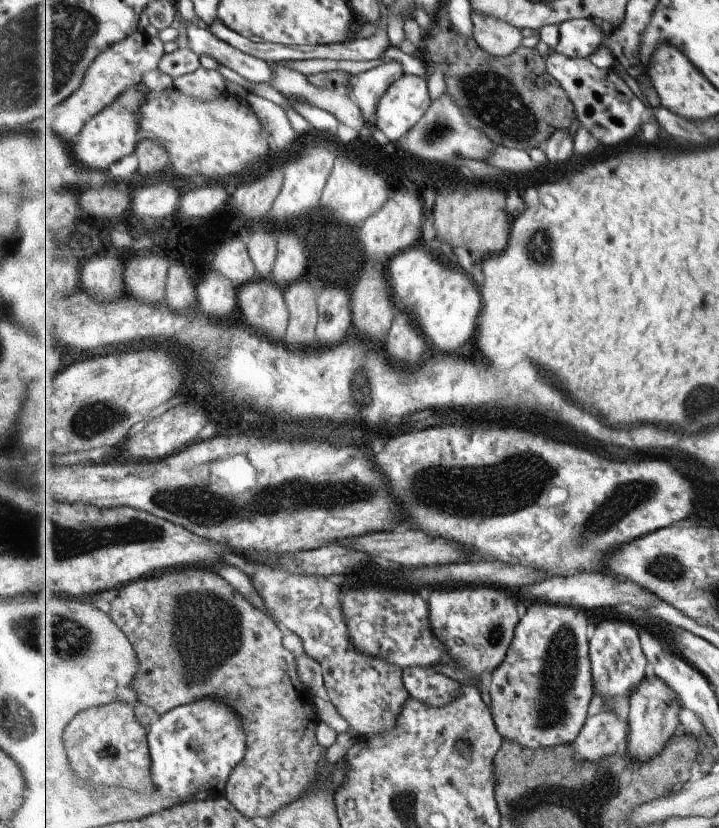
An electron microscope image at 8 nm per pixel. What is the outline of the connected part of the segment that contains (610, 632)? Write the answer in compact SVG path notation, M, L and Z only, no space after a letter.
M603 620L593 630L591 638L591 664L594 668L595 690L605 698L605 702L613 702L623 696L631 697L633 690L647 676L649 661L640 639L640 631L630 621Z

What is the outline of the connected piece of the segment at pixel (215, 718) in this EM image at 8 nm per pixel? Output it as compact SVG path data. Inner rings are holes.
M235 693L228 696L204 696L193 704L178 706L175 710L160 716L148 732L150 745L152 779L157 784L157 793L169 798L189 800L215 800L226 796L226 786L247 752L247 733L243 728L243 717L235 712Z

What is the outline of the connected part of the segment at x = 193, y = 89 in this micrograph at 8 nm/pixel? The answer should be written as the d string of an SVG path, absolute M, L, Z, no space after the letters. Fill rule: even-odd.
M201 66L193 74L188 74L174 80L174 88L179 92L199 98L199 100L217 100L227 94L227 79L218 70Z

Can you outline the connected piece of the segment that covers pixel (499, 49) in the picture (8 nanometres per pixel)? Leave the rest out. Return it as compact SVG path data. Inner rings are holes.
M472 10L473 39L496 57L513 55L523 44L523 32L510 22Z

